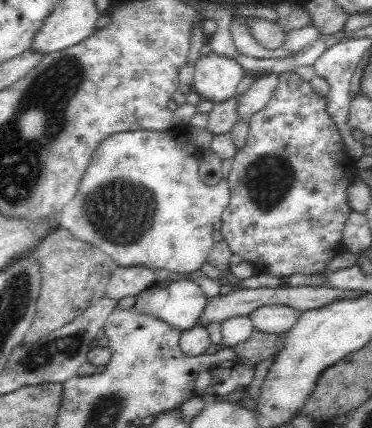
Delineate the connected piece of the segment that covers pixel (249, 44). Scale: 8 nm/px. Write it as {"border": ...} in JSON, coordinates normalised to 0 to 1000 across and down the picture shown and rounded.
{"border":[[[629,42],[621,54],[621,77],[626,89],[626,103],[632,105],[637,121],[645,129],[656,129],[669,138],[696,140],[745,133],[782,131],[785,124],[763,119],[763,114],[715,114],[694,103],[694,96],[677,86],[661,49],[648,42]]]}

